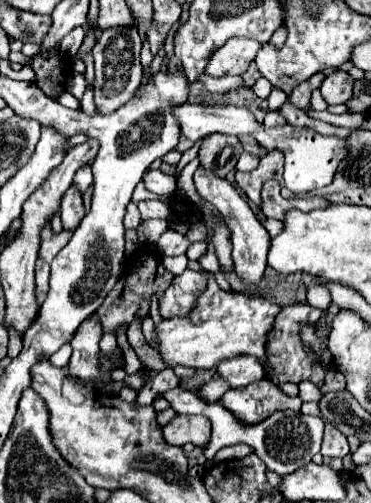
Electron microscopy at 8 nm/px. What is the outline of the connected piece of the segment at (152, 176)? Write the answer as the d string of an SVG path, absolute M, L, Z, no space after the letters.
M148 170L148 174L144 174L144 186L158 198L170 198L176 190L176 180L160 170Z

